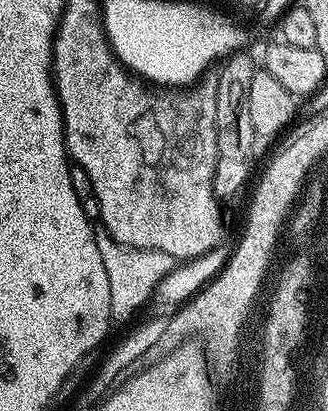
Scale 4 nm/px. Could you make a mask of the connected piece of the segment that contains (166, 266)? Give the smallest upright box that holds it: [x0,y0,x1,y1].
[94,228,176,322]

